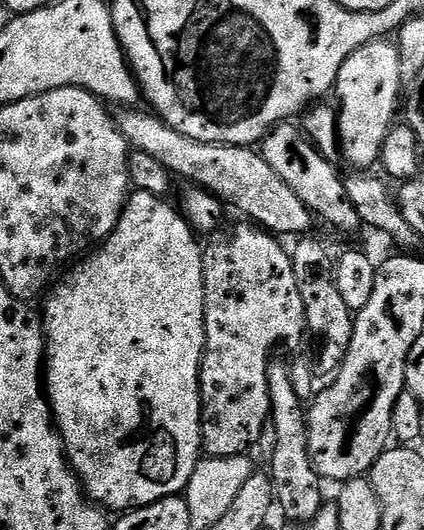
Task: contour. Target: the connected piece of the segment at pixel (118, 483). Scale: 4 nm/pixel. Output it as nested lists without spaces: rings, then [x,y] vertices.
[[[133,192],[131,196],[129,196],[128,202],[124,204],[124,210],[118,219],[116,230],[99,246],[100,253],[93,252],[91,255],[77,260],[75,264],[63,274],[63,277],[65,276],[64,281],[57,280],[55,284],[51,286],[50,292],[47,294],[47,297],[49,296],[48,302],[45,303],[44,309],[42,308],[44,340],[46,342],[46,372],[43,374],[42,380],[46,386],[48,404],[52,407],[52,415],[56,422],[56,428],[59,432],[60,439],[64,443],[64,452],[67,456],[68,464],[72,466],[72,472],[80,478],[81,486],[88,500],[95,501],[97,505],[108,511],[113,511],[112,509],[120,509],[119,511],[140,509],[143,505],[149,505],[158,499],[166,499],[167,497],[183,494],[187,485],[190,483],[196,465],[199,464],[202,458],[202,430],[200,428],[200,364],[204,358],[204,344],[206,343],[206,331],[204,330],[204,254],[202,252],[201,242],[196,242],[196,240],[198,240],[197,234],[194,232],[192,226],[189,225],[188,220],[184,218],[183,212],[181,212],[177,206],[175,209],[174,206],[167,205],[168,203],[169,202],[165,200],[165,198],[156,197],[153,193]]]

